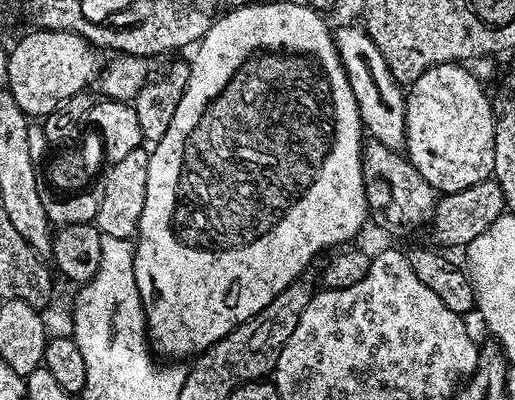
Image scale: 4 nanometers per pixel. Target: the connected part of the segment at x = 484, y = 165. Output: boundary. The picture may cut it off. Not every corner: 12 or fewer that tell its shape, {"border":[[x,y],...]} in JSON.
{"border":[[464,63],[408,85],[407,158],[438,193],[493,175],[493,106]]}

